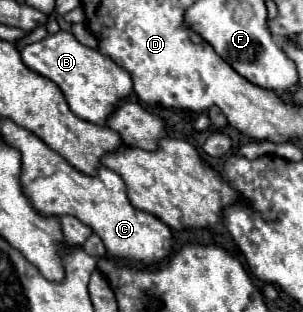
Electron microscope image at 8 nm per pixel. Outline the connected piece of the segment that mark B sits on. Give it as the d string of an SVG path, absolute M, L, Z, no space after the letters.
M59 30L57 34L47 36L41 42L25 46L21 58L33 72L53 80L61 88L65 98L69 94L69 108L73 110L73 114L87 122L105 126L115 108L123 100L133 96L133 80L129 72L119 68L119 64L115 64L109 56L103 56L101 52L77 42L71 32Z

